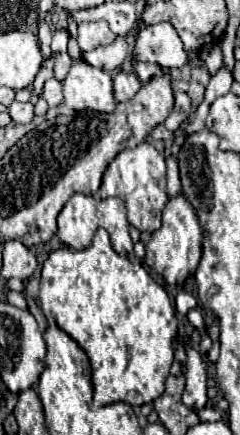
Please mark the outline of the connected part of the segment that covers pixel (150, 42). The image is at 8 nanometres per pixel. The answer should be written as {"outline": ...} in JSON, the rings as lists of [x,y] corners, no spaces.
{"outline":[[[157,23],[141,27],[135,43],[135,59],[145,59],[161,65],[163,69],[183,67],[187,53],[171,23]]]}

